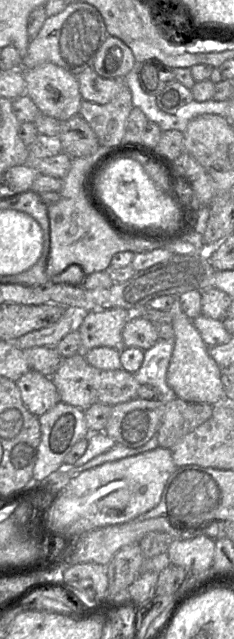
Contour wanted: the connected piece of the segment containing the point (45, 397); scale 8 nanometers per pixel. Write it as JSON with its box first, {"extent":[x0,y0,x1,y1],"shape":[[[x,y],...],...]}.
{"extent":[16,370,60,417],"shape":[[[30,370],[16,381],[27,409],[40,417],[58,402],[60,397],[50,377]]]}

